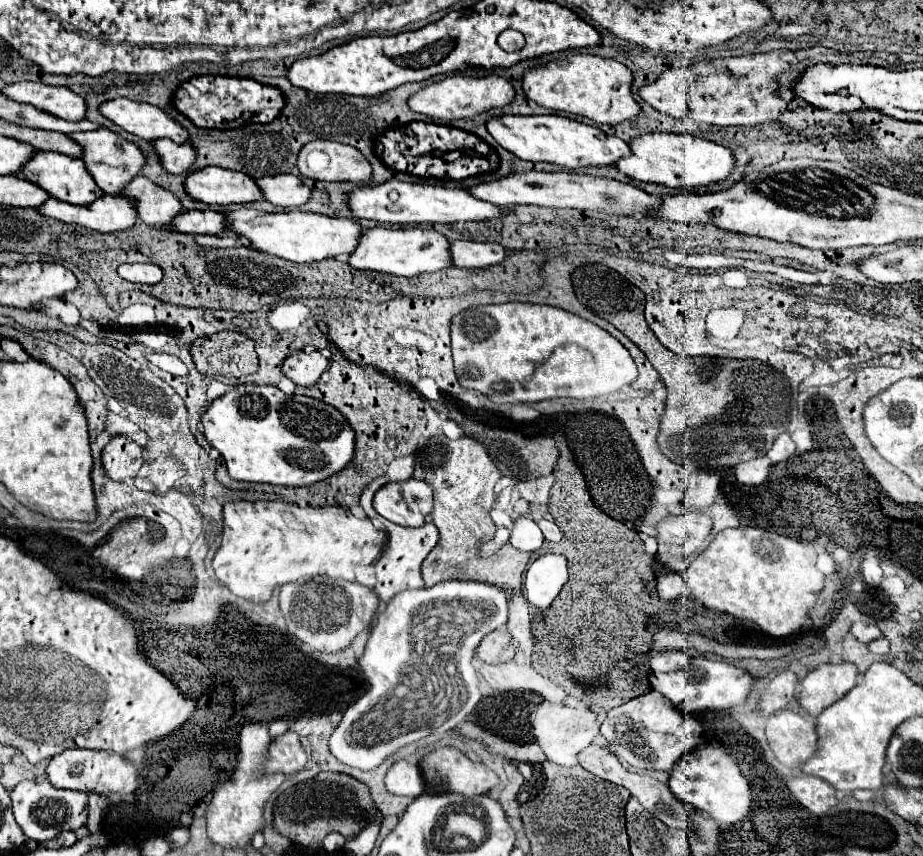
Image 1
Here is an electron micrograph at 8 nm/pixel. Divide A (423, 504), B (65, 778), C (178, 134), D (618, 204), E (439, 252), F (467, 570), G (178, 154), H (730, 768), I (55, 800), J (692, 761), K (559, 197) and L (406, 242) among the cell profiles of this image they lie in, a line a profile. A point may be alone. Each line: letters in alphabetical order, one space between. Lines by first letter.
A
B
C
D K
E L
F
G
H J
I

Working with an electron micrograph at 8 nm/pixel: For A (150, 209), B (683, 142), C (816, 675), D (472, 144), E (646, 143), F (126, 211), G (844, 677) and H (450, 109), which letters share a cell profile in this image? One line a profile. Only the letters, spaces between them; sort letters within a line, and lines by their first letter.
A
B E
C G
D
F
H

